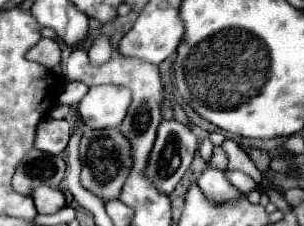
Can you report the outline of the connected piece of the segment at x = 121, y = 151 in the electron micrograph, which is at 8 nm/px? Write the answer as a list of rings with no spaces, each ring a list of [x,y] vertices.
[[[88,129],[84,131],[82,139],[80,139],[80,161],[82,161],[82,173],[80,173],[80,181],[82,187],[88,189],[90,193],[98,195],[98,197],[118,197],[124,179],[128,175],[128,169],[132,165],[132,151],[130,151],[130,143],[122,137],[122,133],[118,129]]]

